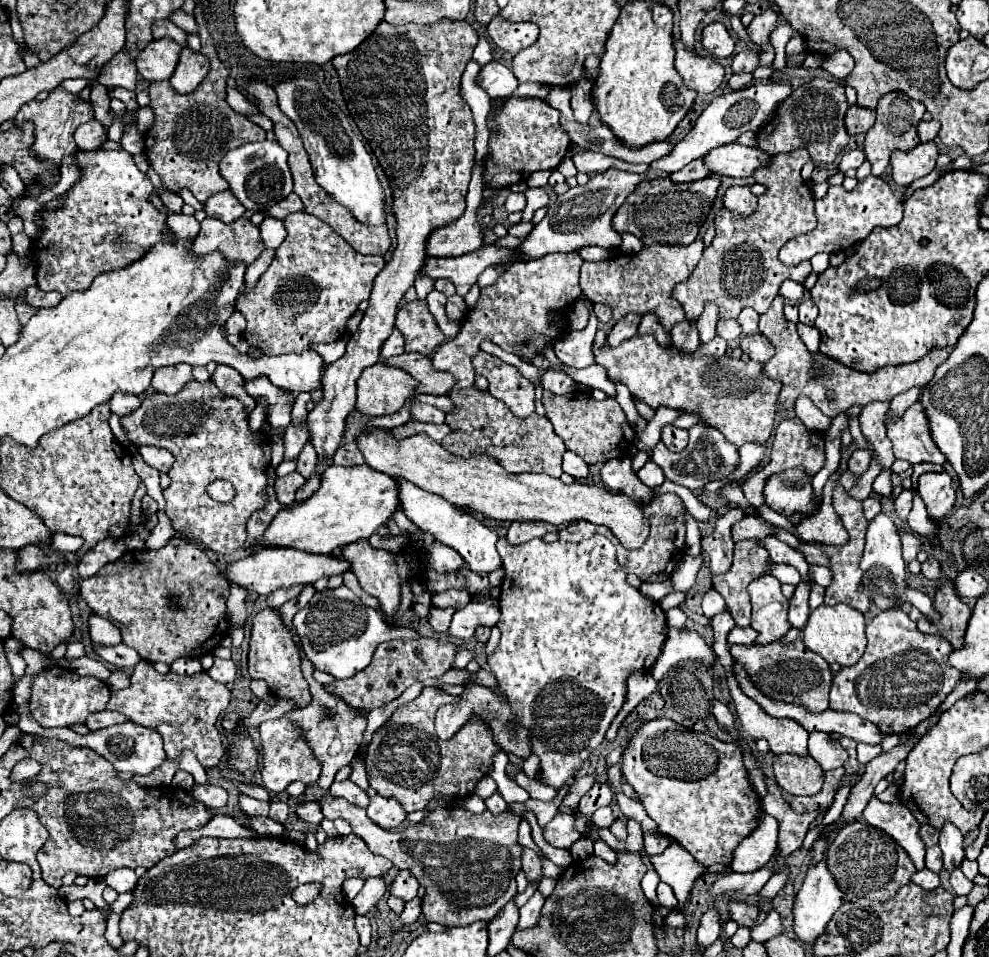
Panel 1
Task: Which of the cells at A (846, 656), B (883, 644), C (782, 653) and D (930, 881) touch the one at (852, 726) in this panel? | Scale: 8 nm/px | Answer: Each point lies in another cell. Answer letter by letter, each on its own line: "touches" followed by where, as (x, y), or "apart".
A: apart
B: touches (861, 717)
C: touches (774, 697)
D: apart

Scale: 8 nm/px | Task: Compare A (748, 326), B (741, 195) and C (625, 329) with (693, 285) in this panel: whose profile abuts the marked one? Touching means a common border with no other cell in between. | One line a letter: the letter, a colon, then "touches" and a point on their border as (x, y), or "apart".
A: touches (751, 307)
B: touches (742, 213)
C: apart

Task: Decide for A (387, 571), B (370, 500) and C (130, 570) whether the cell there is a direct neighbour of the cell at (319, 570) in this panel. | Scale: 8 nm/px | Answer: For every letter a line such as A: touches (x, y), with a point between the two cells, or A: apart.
A: touches (349, 561)
B: touches (292, 548)
C: touches (225, 577)

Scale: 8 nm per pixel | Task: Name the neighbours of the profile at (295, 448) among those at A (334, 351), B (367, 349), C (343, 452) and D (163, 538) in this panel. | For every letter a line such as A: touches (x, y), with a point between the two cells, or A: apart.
A: apart
B: touches (308, 429)
C: apart
D: apart

